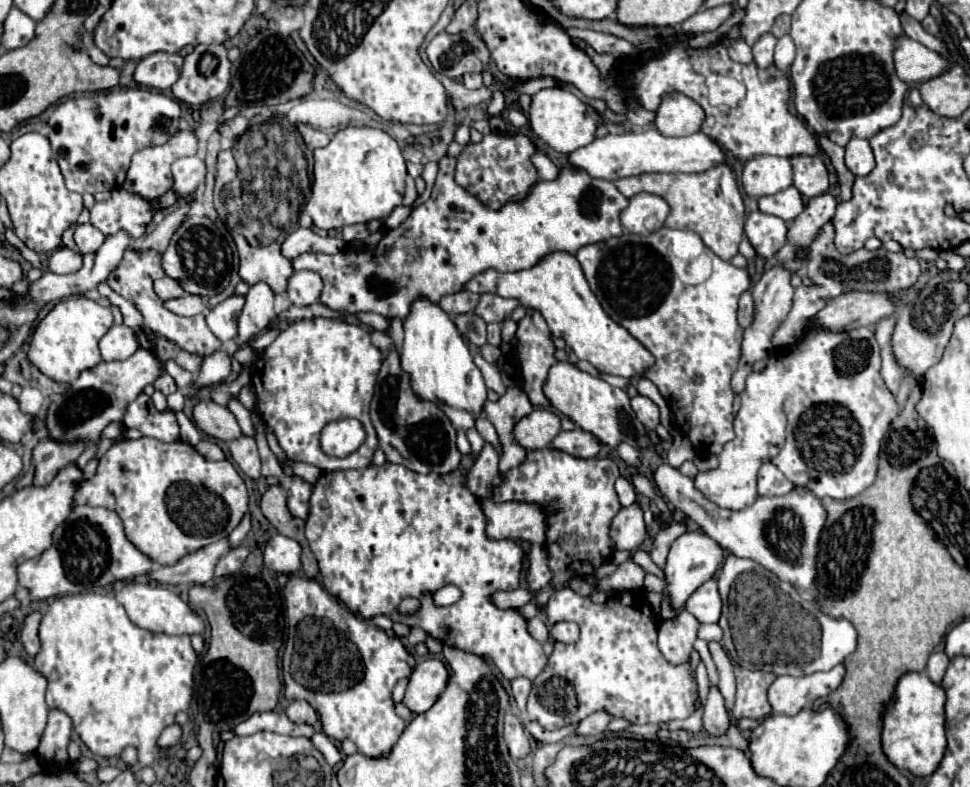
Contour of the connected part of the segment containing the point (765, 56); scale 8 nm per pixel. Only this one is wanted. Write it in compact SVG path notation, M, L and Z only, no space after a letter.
M772 32L768 34L762 34L754 46L752 46L752 52L754 52L754 62L762 68L770 66L772 64L772 56L774 56L774 46L776 46L776 38Z

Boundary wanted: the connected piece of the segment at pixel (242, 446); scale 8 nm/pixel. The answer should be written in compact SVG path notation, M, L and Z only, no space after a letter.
M242 436L230 442L230 452L234 462L240 466L240 470L250 476L258 478L260 476L260 456L258 456L258 446L254 438Z

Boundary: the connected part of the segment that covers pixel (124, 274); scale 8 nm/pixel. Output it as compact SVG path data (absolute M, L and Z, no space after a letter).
M128 248L124 252L122 262L118 264L118 268L108 276L108 286L118 292L120 296L124 296L126 300L130 300L142 314L144 324L152 330L154 336L162 336L170 342L174 342L178 348L196 354L196 356L206 356L212 354L214 350L218 350L222 344L218 342L218 338L210 332L210 328L206 326L204 318L182 318L174 312L170 312L164 302L158 298L158 294L154 292L154 280L164 278L164 268L162 268L162 254L154 248L150 250L134 250Z

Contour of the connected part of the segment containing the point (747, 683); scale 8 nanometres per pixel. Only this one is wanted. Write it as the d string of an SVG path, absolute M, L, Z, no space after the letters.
M734 666L736 676L736 718L754 718L764 720L772 714L772 706L768 702L768 688L778 678L774 672L762 670L746 670L742 666Z

